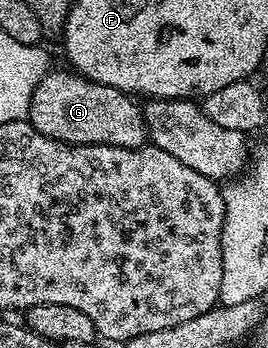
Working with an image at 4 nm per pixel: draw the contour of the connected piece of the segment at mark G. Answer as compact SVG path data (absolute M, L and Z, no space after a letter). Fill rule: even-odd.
M47 71L33 90L26 119L38 132L45 134L45 138L53 138L62 144L104 144L122 148L141 148L148 143L147 123L142 107L138 103L135 105L136 101L128 93L104 84L93 84L74 71L66 71Z

